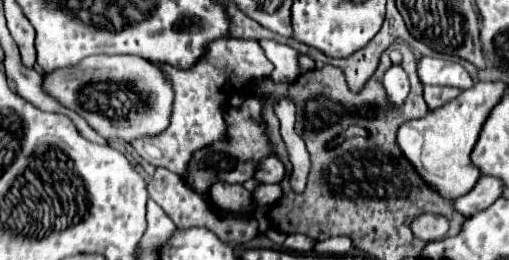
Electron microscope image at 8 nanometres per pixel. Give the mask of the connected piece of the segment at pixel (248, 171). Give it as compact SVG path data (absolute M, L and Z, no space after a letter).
M247 97L241 109L229 107L225 113L225 121L229 125L229 139L197 151L189 163L187 183L191 189L197 189L197 193L203 197L207 197L209 187L213 183L219 183L219 181L245 183L247 179L253 177L259 161L263 157L273 155L273 147L271 147L271 141L267 137L267 123L263 119L263 99Z

